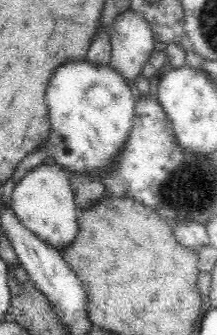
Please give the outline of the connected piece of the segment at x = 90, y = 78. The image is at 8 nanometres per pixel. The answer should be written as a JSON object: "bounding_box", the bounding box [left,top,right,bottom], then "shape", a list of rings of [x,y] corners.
{"bounding_box":[46,62,136,178],"shape":[[[66,62],[58,66],[46,90],[50,114],[50,138],[46,148],[62,172],[84,178],[102,178],[118,164],[118,158],[130,138],[136,118],[136,98],[126,80],[110,66],[84,62]]]}

